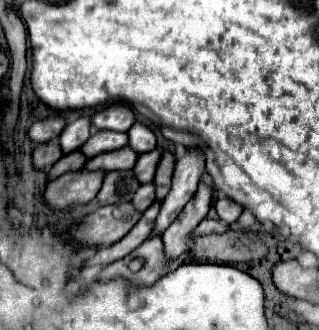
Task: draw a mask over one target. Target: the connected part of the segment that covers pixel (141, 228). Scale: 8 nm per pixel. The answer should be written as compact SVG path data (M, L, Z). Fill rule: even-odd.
M154 202L140 218L140 222L116 244L108 246L108 248L100 248L86 264L110 264L110 262L116 262L124 256L128 256L132 250L136 250L144 240L148 240L154 232L154 222L156 222L156 216L160 212L160 202Z

